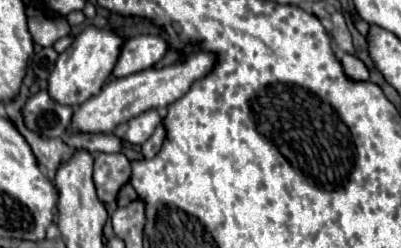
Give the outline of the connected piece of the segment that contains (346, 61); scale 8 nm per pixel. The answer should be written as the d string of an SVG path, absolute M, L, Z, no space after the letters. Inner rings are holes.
M344 52L342 58L340 58L340 62L342 62L344 72L346 72L352 80L368 80L368 78L370 78L370 72L368 72L366 64L364 64L358 56Z

